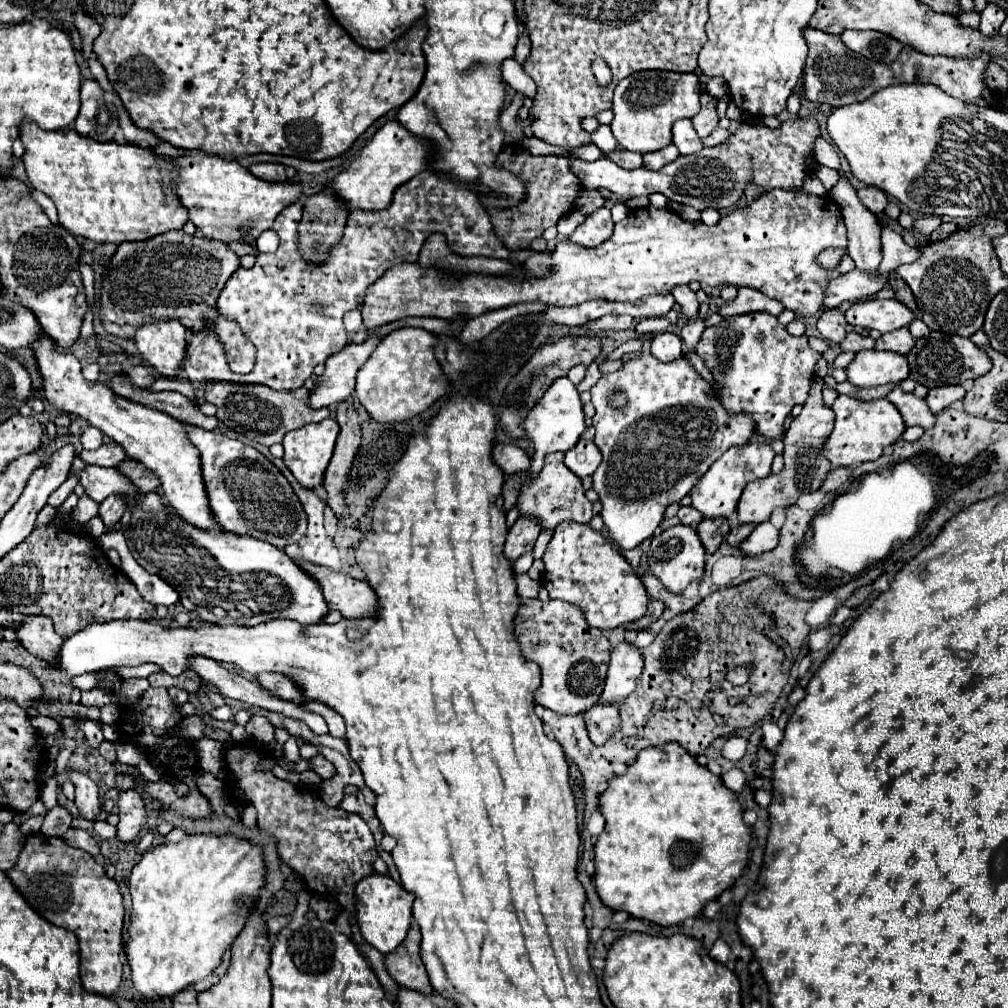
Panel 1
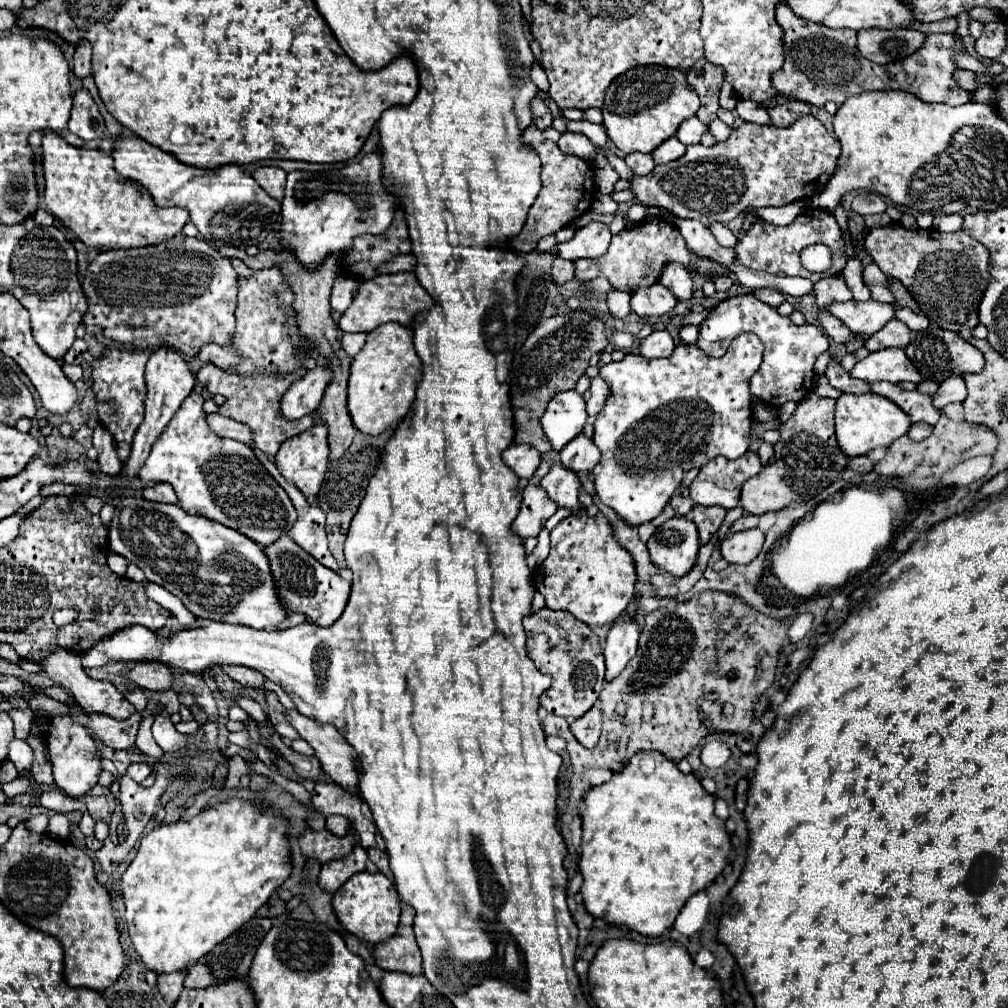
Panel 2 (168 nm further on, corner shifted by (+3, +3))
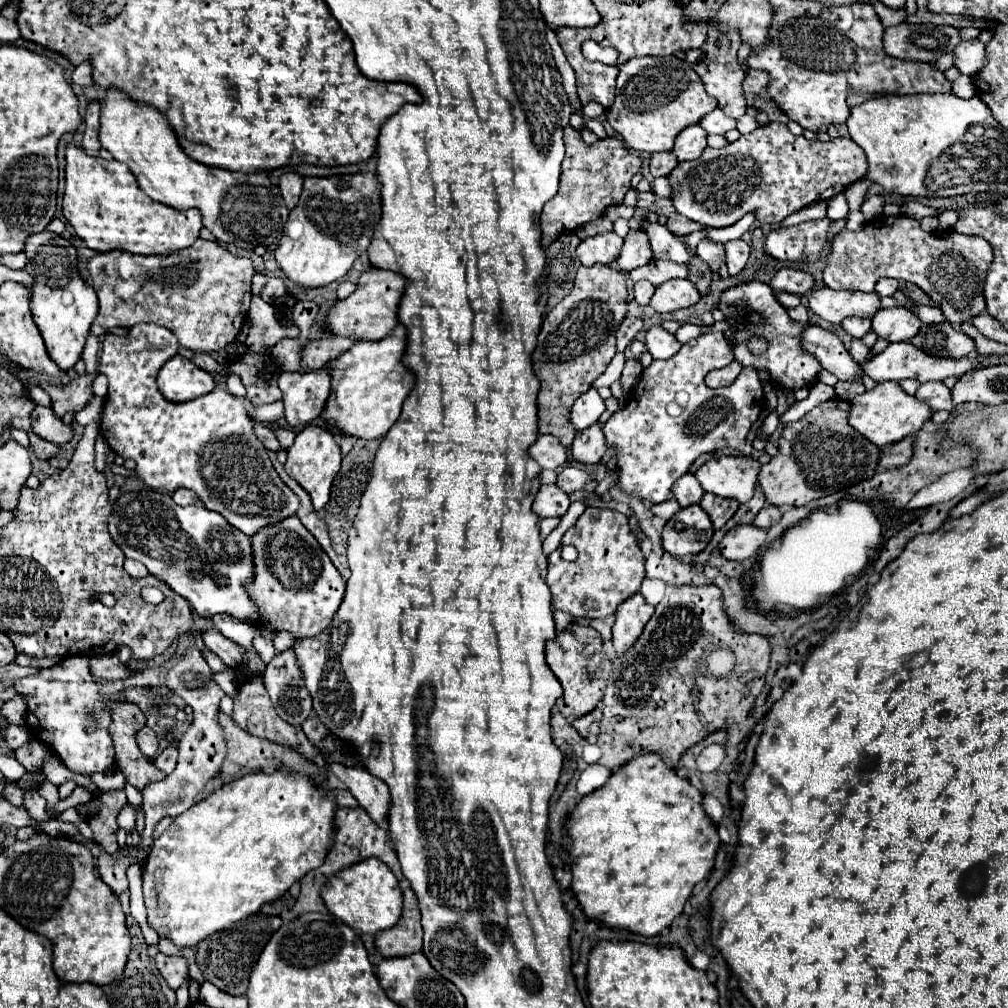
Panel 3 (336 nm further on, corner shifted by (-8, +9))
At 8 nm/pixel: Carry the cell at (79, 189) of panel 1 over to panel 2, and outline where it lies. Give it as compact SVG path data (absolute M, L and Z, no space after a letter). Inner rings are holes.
M46 131L42 137L42 169L48 211L88 247L130 249L156 245L172 239L188 221L188 211L156 207L152 195L148 195L138 183L120 177L114 169L112 153L74 147L54 131Z

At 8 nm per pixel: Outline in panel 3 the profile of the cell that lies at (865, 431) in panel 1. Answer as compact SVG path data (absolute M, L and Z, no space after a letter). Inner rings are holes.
M877 383L873 389L865 391L863 395L857 395L851 401L851 415L849 415L851 427L879 447L893 445L909 435L915 435L929 419L931 419L931 407L927 407L927 403L919 401L917 397L907 395L899 387L899 383Z

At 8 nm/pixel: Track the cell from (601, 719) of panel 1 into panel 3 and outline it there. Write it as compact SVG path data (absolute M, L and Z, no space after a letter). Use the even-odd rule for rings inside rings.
M597 707L597 709L593 709L591 713L575 719L575 721L573 721L573 727L577 729L577 733L579 733L583 739L593 741L593 739L599 735L599 721L601 721L601 707Z

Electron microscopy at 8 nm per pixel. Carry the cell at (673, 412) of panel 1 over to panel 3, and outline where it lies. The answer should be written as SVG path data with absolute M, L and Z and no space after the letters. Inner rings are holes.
M707 333L683 345L671 359L653 361L643 369L625 407L613 413L603 425L607 445L617 451L619 487L623 491L645 503L661 503L671 497L673 483L689 471L699 455L725 447L741 449L745 453L753 451L747 435L765 407L763 385L757 371L745 367L735 383L721 389L709 389L703 383L709 371L723 369L731 361L733 353L725 335ZM669 403L679 407L679 415L667 411Z

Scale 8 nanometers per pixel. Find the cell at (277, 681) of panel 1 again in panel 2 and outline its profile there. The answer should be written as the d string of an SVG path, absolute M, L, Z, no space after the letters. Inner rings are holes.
M226 665L222 667L224 673L228 673L234 681L246 685L246 687L252 687L252 689L264 689L264 681L266 677L256 671L256 669L250 669L250 667L242 667L242 665Z

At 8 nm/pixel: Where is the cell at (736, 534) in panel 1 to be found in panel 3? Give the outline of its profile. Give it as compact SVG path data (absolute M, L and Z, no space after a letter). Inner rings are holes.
M765 505L761 511L759 511L759 515L753 519L753 525L755 527L759 527L759 529L769 529L769 527L773 527L773 525L777 525L777 521L781 519L781 509L779 507L775 507L775 505Z

